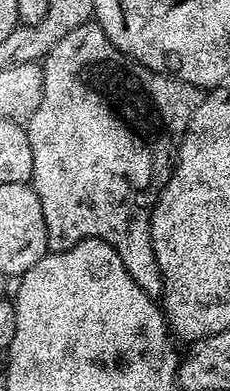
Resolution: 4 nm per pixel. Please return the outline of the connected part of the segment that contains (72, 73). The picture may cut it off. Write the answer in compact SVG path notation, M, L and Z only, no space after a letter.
M97 21L81 23L68 37L60 37L57 45L51 49L42 63L44 73L44 97L40 97L40 109L32 113L29 123L25 124L28 133L28 145L32 147L32 186L35 193L40 197L40 209L44 209L44 225L46 226L46 246L50 251L67 251L85 239L99 239L112 249L124 261L124 269L148 293L151 297L158 297L162 294L162 274L160 265L156 261L156 253L152 249L152 229L150 228L150 212L154 210L154 205L161 195L163 184L168 178L168 172L176 159L176 148L182 138L182 134L188 129L188 121L192 121L192 113L202 103L204 94L203 88L192 85L183 79L173 79L171 75L161 75L155 71L150 71L146 67L141 67L135 63L104 33L104 29Z

